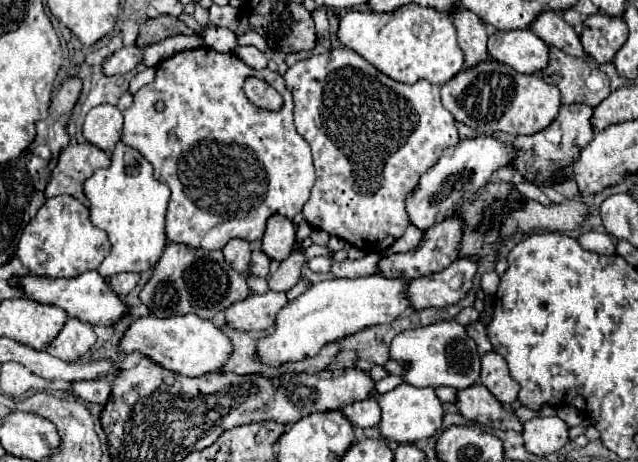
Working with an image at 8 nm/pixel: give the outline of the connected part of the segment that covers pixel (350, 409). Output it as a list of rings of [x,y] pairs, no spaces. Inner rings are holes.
[[[369,398],[363,402],[353,402],[347,404],[343,410],[345,418],[355,426],[355,428],[371,428],[379,424],[381,418],[381,410],[377,404],[377,398]]]

